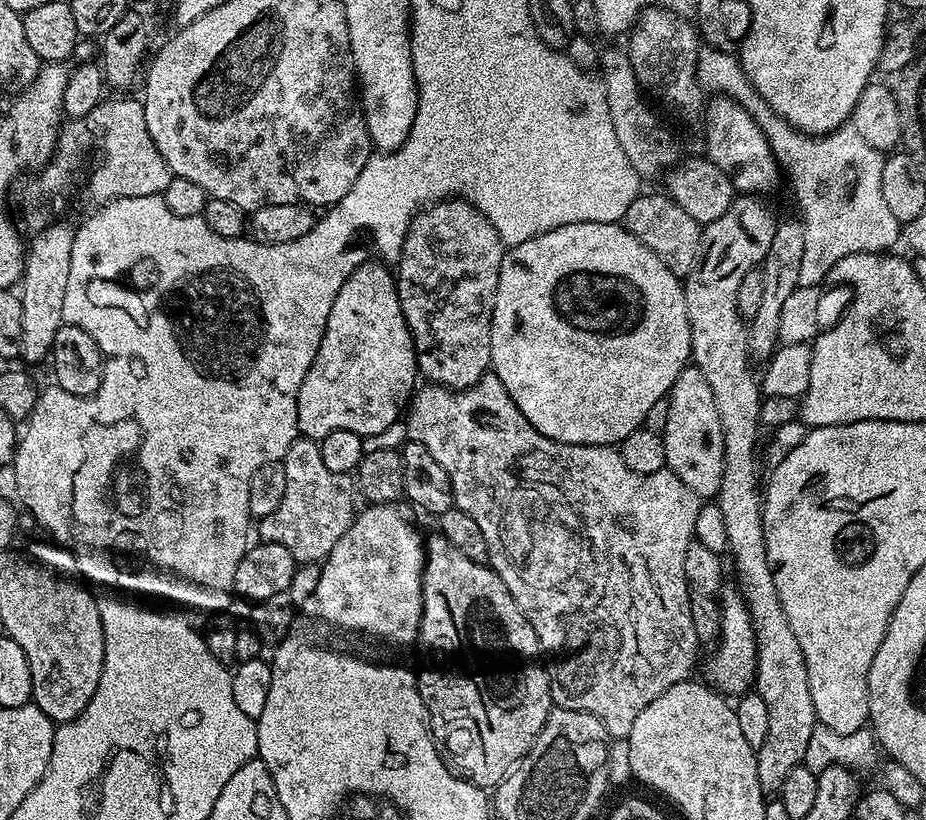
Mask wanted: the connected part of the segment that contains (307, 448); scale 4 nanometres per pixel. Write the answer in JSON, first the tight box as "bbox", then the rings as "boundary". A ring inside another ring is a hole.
{"bbox":[259,438,354,564],"boundary":[[[298,438],[286,450],[283,461],[286,470],[286,494],[274,514],[259,517],[259,539],[265,544],[286,546],[297,564],[314,564],[328,559],[330,550],[352,525],[354,480],[349,474],[334,474],[322,463],[317,441]]]}

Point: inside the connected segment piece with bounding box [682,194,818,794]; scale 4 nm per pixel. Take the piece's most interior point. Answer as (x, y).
(729, 247)

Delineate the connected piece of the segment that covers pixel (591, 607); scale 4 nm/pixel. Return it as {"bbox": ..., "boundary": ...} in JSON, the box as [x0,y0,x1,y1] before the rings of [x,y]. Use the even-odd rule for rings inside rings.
{"bbox":[406,374,702,738],"boundary":[[[485,374],[476,384],[459,390],[441,388],[440,385],[431,382],[425,383],[423,386],[417,387],[412,394],[411,400],[408,401],[406,420],[407,416],[407,439],[414,442],[422,442],[422,446],[426,446],[426,450],[430,450],[430,454],[434,454],[434,458],[442,465],[442,470],[446,470],[446,474],[450,474],[450,486],[452,487],[452,498],[455,507],[466,510],[466,514],[470,514],[470,518],[474,518],[474,522],[478,522],[478,526],[482,530],[482,538],[486,538],[488,564],[496,571],[498,578],[502,578],[502,582],[506,582],[506,590],[510,590],[518,610],[522,610],[522,614],[530,622],[530,626],[540,643],[540,651],[546,657],[548,685],[550,686],[553,705],[566,710],[578,710],[586,714],[594,714],[594,718],[598,718],[598,722],[602,722],[602,726],[608,731],[609,737],[627,738],[630,734],[630,726],[634,726],[634,718],[638,718],[638,714],[642,714],[642,710],[646,710],[646,706],[650,706],[650,702],[654,702],[654,698],[658,698],[658,694],[666,694],[666,690],[670,690],[670,686],[678,686],[685,683],[691,677],[688,675],[691,674],[692,667],[696,664],[698,641],[694,634],[694,621],[690,618],[690,598],[688,597],[690,589],[684,563],[686,562],[686,546],[694,543],[694,522],[698,519],[698,510],[700,509],[702,498],[698,494],[694,494],[694,490],[690,490],[690,486],[686,486],[686,482],[682,482],[682,478],[678,478],[673,472],[665,470],[663,472],[655,472],[649,476],[646,474],[634,474],[634,470],[630,470],[630,466],[626,466],[626,462],[622,462],[619,447],[607,444],[563,444],[538,434],[538,430],[534,430],[534,426],[530,426],[530,422],[526,422],[522,410],[518,410],[514,398],[510,398],[506,386],[502,386],[502,382],[494,374]]]}

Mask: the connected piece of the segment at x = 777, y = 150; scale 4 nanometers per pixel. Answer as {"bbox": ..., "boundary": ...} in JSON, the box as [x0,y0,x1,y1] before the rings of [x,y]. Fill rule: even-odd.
{"bbox":[697,47,902,288],"boundary":[[[701,47],[697,62],[697,82],[705,93],[731,96],[738,101],[758,122],[762,134],[772,147],[772,153],[780,161],[780,167],[792,179],[792,192],[796,200],[809,212],[807,223],[820,224],[820,228],[805,227],[806,250],[802,253],[802,266],[798,269],[798,282],[802,288],[815,288],[828,280],[830,270],[842,262],[842,258],[850,258],[850,254],[870,254],[871,252],[888,252],[896,243],[901,243],[902,226],[890,214],[886,201],[882,199],[882,166],[885,157],[870,142],[862,139],[862,134],[851,126],[845,126],[830,132],[826,136],[813,138],[797,128],[791,128],[770,105],[754,90],[754,86],[746,78],[739,59],[731,52],[720,52],[716,48]]]}

